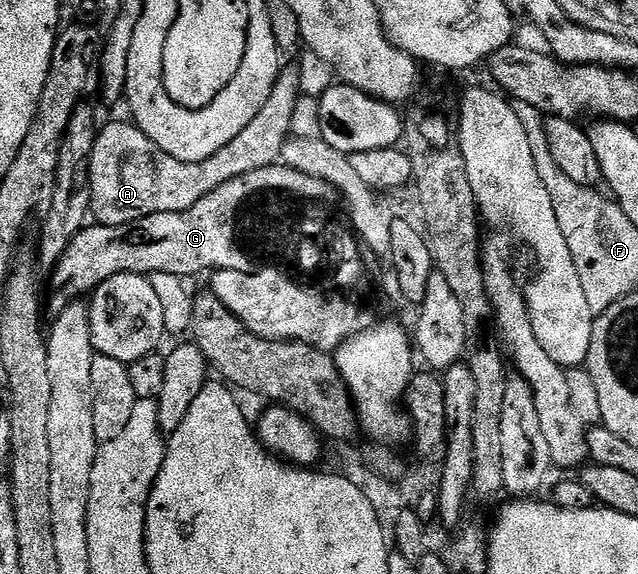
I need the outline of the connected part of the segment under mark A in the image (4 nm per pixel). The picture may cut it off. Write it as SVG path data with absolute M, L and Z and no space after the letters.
M281 71L266 106L262 106L254 122L250 122L250 126L246 126L246 130L242 130L242 134L238 134L234 142L222 146L218 154L210 154L210 158L206 158L201 164L178 162L178 158L170 158L170 154L154 146L154 142L150 142L150 138L146 138L146 134L142 134L142 130L136 127L135 123L123 124L120 120L114 121L113 124L105 123L98 134L98 142L94 142L94 150L90 154L91 219L97 224L122 226L138 218L146 218L150 214L190 210L190 206L202 202L202 198L206 198L208 192L218 190L218 186L234 178L242 178L242 174L250 174L250 170L262 170L277 163L284 149L284 143L292 136L292 119L301 95L299 71Z

